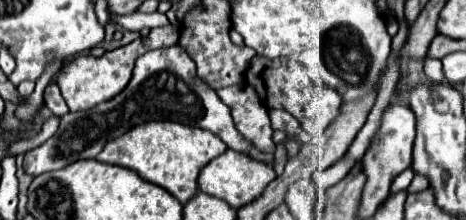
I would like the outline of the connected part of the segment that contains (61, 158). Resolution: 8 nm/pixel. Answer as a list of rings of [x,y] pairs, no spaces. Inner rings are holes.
[[[174,44],[168,48],[148,51],[140,56],[136,60],[136,66],[132,70],[132,78],[126,90],[122,90],[118,98],[112,98],[110,102],[102,102],[94,106],[94,110],[70,112],[62,116],[56,134],[50,140],[46,140],[40,148],[26,152],[24,170],[26,174],[38,176],[44,172],[60,170],[76,160],[96,158],[96,154],[104,148],[106,142],[122,136],[132,126],[138,126],[150,120],[172,120],[188,126],[200,126],[210,130],[218,138],[222,138],[222,142],[232,150],[246,152],[250,158],[266,164],[274,160],[274,154],[262,154],[258,148],[254,148],[250,142],[246,142],[240,136],[240,132],[234,128],[230,108],[224,106],[216,90],[206,86],[206,82],[200,82],[200,78],[196,76],[192,58],[188,58],[188,54],[180,48],[179,44]]]

